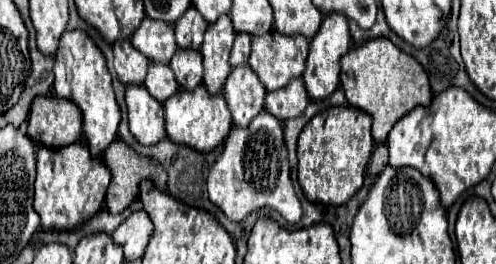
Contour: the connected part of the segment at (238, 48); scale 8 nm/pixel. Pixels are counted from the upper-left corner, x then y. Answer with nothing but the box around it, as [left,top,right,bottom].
[229,32,251,66]

